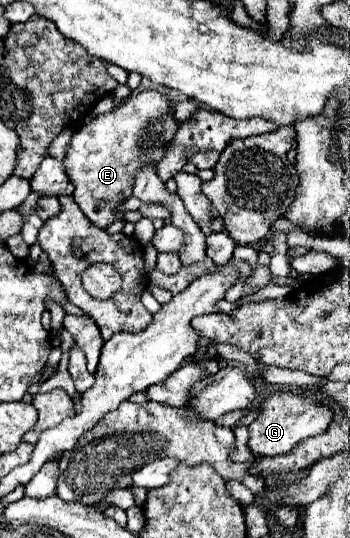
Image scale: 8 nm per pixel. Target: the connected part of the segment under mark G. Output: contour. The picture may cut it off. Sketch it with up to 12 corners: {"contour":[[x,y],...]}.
{"contour":[[279,392],[249,426],[253,456],[291,452],[323,434],[325,402]]}

